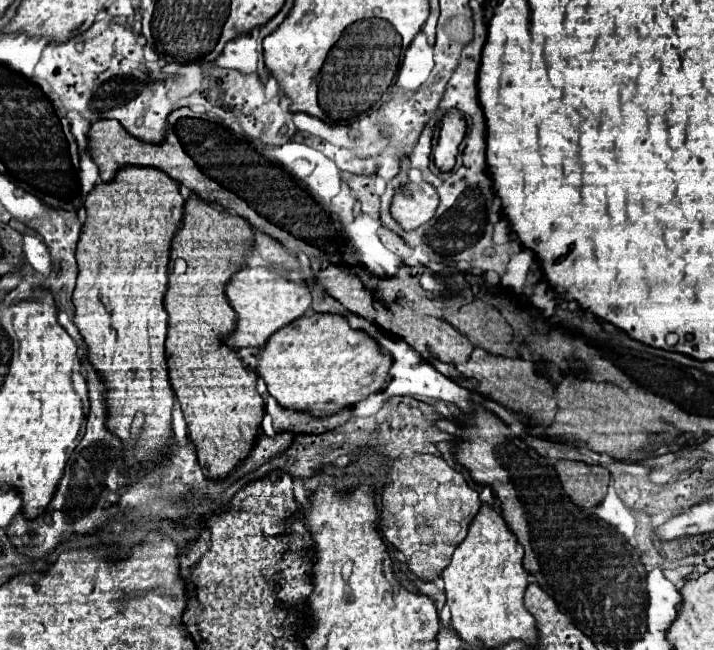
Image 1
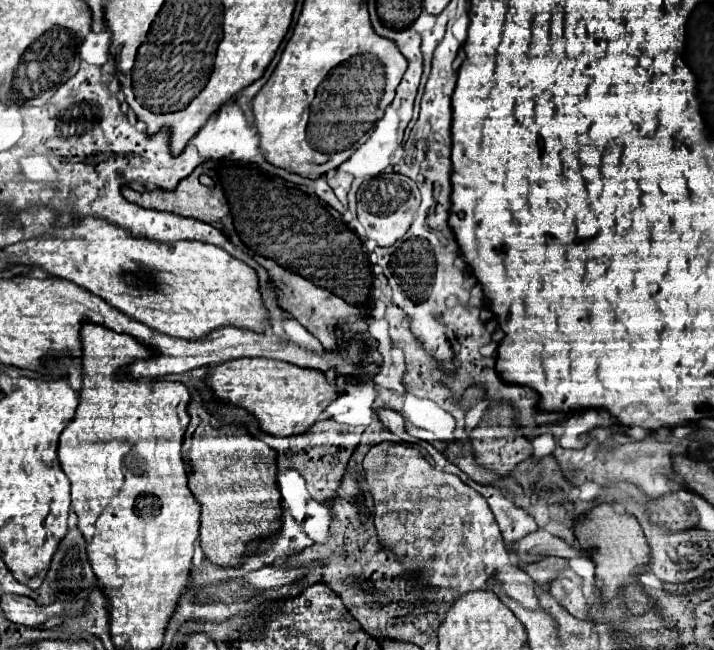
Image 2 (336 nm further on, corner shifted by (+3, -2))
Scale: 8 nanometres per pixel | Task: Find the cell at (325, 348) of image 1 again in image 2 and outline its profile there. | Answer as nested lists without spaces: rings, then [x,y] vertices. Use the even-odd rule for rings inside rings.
[[[240,358],[212,366],[206,384],[214,400],[248,410],[258,420],[258,428],[272,436],[304,434],[326,406],[338,398],[336,388],[318,370],[286,366],[286,362],[268,358]]]

